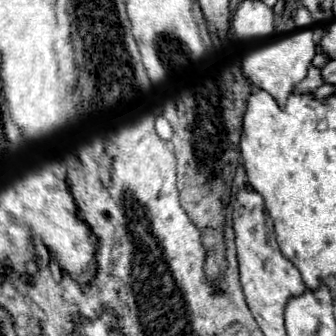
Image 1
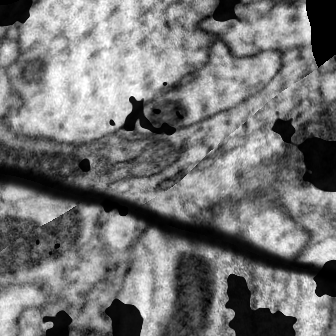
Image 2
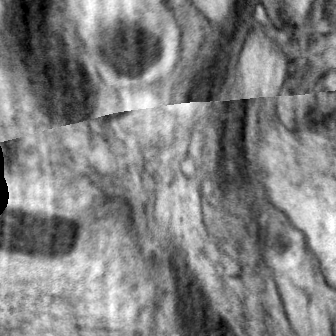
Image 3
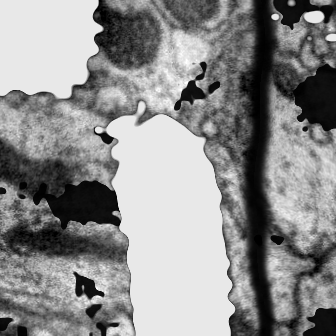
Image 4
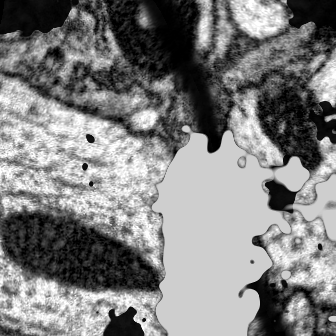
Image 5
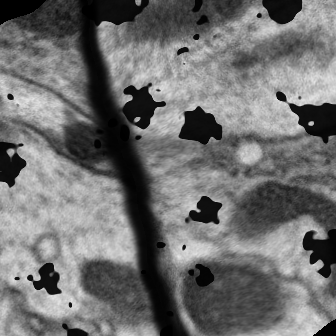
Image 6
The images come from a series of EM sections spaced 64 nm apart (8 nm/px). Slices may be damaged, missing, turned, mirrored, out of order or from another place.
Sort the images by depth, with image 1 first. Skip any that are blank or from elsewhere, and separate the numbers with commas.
1, 3, 2, 4, 6, 5

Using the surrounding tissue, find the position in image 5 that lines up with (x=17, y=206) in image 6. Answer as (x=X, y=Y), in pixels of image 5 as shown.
(x=334, y=247)

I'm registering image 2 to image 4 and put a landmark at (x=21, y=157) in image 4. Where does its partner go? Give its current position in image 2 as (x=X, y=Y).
(x=177, y=316)

